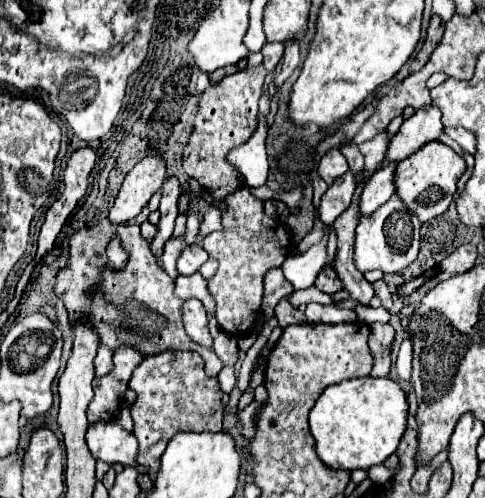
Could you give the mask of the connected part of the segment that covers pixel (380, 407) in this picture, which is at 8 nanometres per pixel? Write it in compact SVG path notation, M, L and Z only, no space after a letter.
M362 377L336 383L326 387L324 393L318 397L314 409L310 411L310 433L316 441L316 455L320 461L330 469L370 469L372 465L380 465L386 457L390 457L400 443L402 433L406 431L406 415L408 415L408 401L406 393L400 385L388 377Z

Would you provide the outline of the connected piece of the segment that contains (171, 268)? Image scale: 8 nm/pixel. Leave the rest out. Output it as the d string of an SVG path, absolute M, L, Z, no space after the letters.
M184 235L180 237L172 237L166 245L164 245L164 255L162 255L162 261L164 261L164 269L166 273L176 279L178 273L176 273L176 257L180 257L180 253L186 249L186 241L184 241Z

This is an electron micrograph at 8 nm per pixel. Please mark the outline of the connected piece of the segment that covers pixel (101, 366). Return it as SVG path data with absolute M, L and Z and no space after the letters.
M104 345L98 347L98 355L94 359L94 365L96 365L96 375L106 375L112 371L112 351Z

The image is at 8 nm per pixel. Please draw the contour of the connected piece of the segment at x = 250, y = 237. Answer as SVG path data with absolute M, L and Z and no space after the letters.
M242 187L242 189L234 191L234 193L230 193L224 201L228 205L228 211L222 213L222 229L206 235L204 241L202 241L202 247L206 249L206 253L210 257L214 257L218 261L218 271L208 281L208 291L216 301L216 321L218 321L220 329L224 329L228 335L242 337L248 331L252 331L252 327L256 323L256 315L258 315L258 309L260 309L260 303L262 303L262 289L264 289L262 279L264 279L264 273L268 269L272 269L272 267L280 267L284 263L284 259L288 257L290 233L288 233L286 225L282 225L282 223L270 225L268 217L262 211L262 205L260 205L264 203L256 197L252 197L248 187Z

